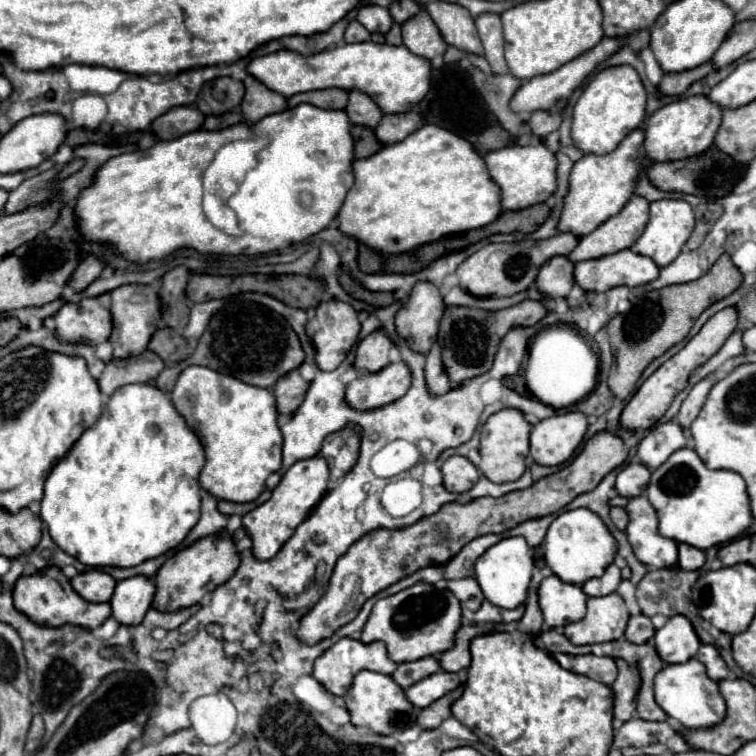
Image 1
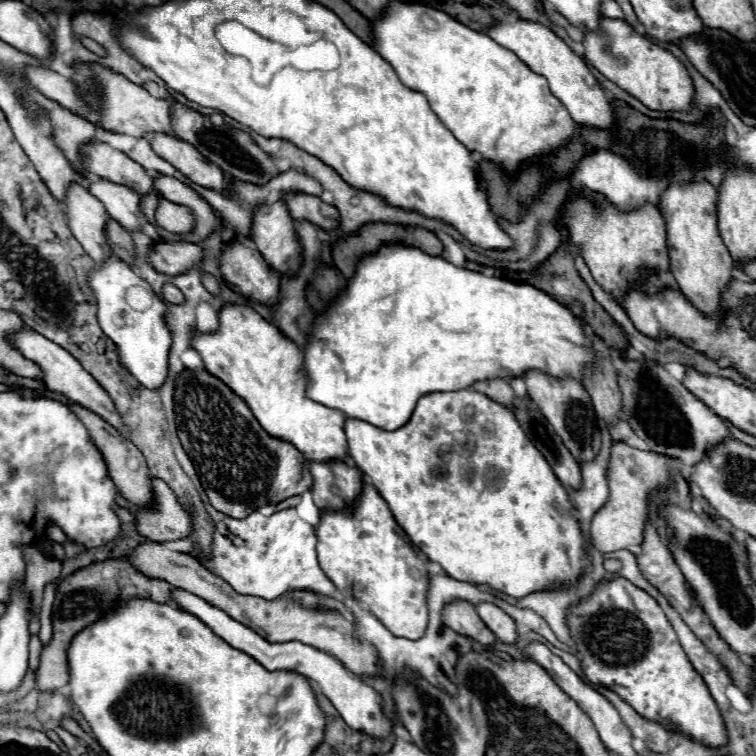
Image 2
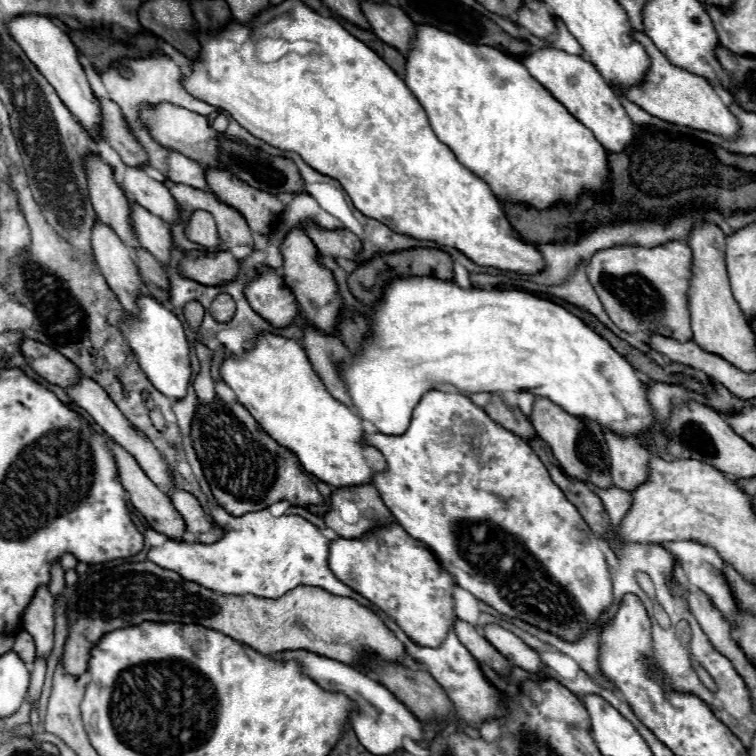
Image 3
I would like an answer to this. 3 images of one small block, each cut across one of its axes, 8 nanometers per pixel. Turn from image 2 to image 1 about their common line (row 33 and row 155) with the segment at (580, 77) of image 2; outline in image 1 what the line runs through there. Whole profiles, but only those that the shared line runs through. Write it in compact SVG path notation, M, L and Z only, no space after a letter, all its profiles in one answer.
M534 142L528 146L506 146L502 150L484 156L486 168L494 184L500 188L502 212L524 210L528 206L544 202L556 190L556 158L544 142Z

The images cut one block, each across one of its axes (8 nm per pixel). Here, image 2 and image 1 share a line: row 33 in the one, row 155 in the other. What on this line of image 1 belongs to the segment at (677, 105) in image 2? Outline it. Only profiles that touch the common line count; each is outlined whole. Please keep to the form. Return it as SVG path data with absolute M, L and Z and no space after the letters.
M634 130L630 132L616 150L596 156L596 154L586 154L582 156L572 172L570 172L570 182L568 182L568 194L564 196L564 206L562 214L558 220L558 232L570 232L576 238L588 236L592 230L596 230L602 222L618 214L624 204L632 196L632 186L636 184L638 176L638 146L644 140L644 130Z

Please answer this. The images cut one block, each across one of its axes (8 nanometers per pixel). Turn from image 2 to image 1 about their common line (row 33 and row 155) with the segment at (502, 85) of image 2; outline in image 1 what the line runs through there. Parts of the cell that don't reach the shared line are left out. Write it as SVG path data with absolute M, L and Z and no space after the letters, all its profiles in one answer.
M426 124L404 142L354 162L354 186L336 216L336 228L378 254L402 254L450 234L482 228L500 212L500 190L486 172L484 156L454 132Z

